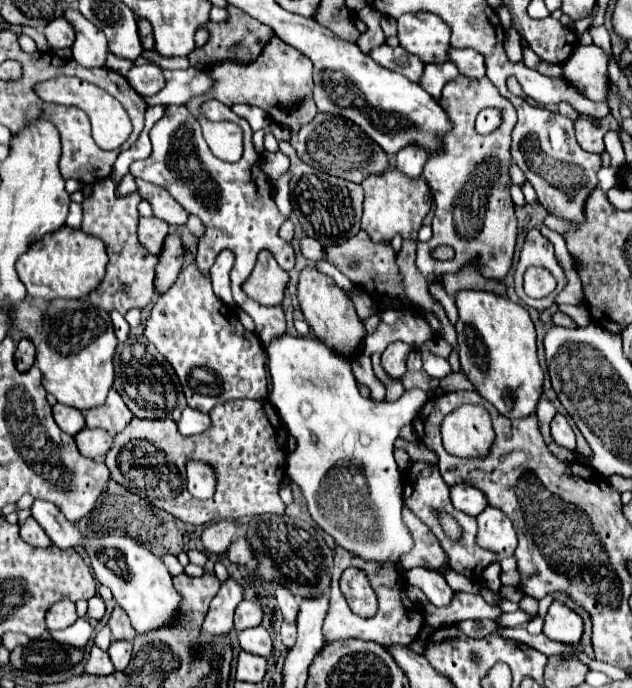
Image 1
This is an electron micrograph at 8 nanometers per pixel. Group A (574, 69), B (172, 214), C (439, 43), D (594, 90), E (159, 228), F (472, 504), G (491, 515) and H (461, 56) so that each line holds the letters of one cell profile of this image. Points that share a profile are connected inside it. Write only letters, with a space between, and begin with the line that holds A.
A D
B
C
E
F
G
H

